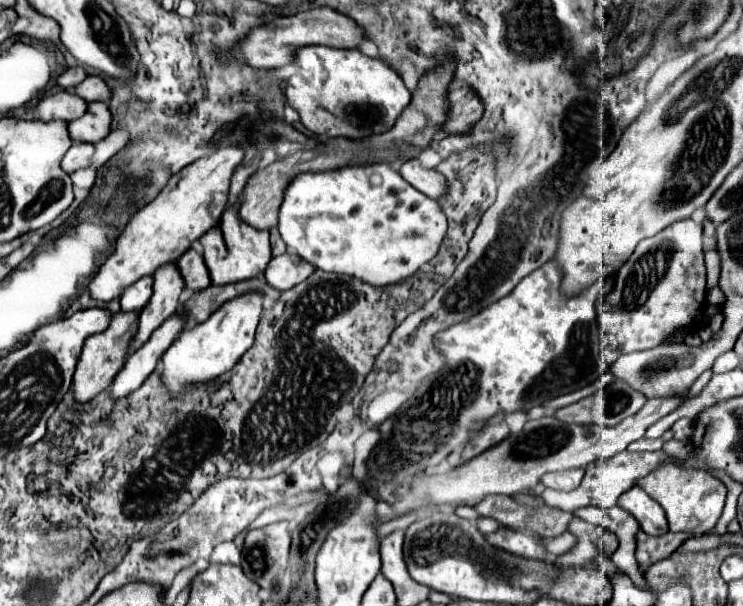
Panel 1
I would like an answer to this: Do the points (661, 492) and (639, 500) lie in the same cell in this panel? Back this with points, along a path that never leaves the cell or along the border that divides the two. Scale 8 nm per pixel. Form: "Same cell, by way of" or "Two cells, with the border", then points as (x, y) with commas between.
Two cells, with the border (636, 485), (643, 488), (646, 494), (649, 494), (662, 506), (669, 522), (669, 531)

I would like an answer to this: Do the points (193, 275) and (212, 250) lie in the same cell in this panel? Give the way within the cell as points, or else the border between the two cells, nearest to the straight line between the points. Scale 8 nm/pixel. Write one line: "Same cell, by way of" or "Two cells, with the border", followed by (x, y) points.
Two cells, with the border (198, 245), (202, 249), (203, 258), (211, 277), (211, 283)

